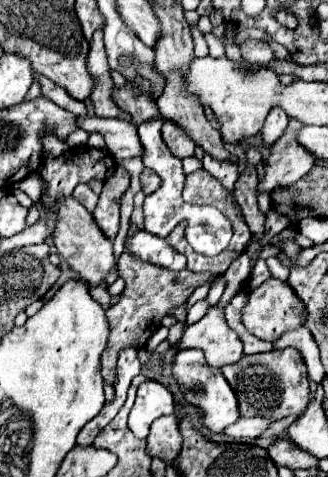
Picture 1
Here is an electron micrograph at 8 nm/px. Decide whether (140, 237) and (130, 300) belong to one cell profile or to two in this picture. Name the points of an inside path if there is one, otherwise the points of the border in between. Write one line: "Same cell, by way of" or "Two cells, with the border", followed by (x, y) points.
Two cells, with the border (126, 248), (133, 255), (138, 256), (138, 258), (168, 268), (168, 270), (182, 271), (187, 269)

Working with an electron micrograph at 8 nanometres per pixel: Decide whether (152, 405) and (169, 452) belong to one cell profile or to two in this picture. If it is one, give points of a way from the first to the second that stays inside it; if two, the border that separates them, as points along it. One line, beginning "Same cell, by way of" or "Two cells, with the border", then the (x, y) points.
Two cells, with the border (146, 439), (150, 431), (150, 426), (152, 426), (152, 424), (158, 418), (160, 418), (160, 416), (175, 414)

